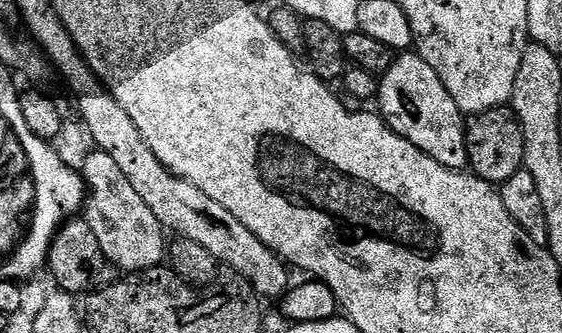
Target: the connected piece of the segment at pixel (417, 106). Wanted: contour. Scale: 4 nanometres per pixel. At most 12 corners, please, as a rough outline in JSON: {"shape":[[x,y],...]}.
{"shape":[[404,51],[378,81],[379,116],[451,169],[465,118],[434,67]]}

